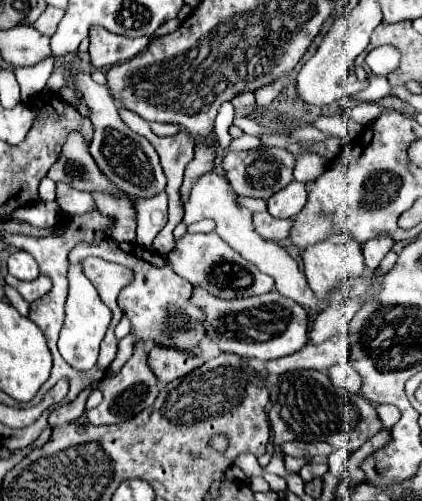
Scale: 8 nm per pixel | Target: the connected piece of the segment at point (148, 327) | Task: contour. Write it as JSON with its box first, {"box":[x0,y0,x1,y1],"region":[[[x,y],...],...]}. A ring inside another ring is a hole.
{"box":[71,239,205,351],"region":[[[114,239],[103,241],[99,245],[81,243],[71,251],[71,257],[79,257],[79,253],[83,259],[99,257],[111,261],[111,257],[115,257],[117,263],[133,271],[133,283],[127,287],[127,293],[131,295],[119,295],[119,307],[123,309],[123,313],[127,313],[131,321],[131,333],[139,341],[153,341],[159,345],[173,345],[177,349],[193,351],[197,343],[205,337],[203,313],[189,303],[191,283],[181,279],[164,256],[148,251],[138,244],[118,243]]]}

